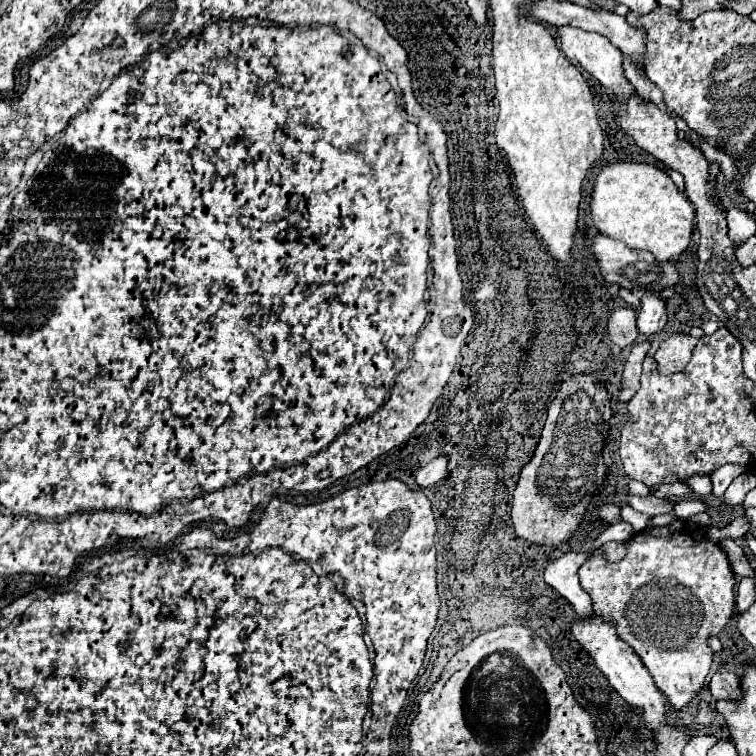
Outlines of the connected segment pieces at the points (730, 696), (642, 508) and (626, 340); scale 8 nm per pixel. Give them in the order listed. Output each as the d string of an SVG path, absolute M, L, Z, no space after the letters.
M718 671L712 675L708 689L712 693L712 697L718 700L740 701L740 697L742 697L740 677L728 671Z
M628 495L626 503L630 507L634 507L640 513L648 513L648 515L662 515L662 513L670 513L674 509L674 503L658 499L654 495L646 495L646 497L638 497L638 495Z
M622 307L622 309L616 309L610 315L608 317L608 335L610 335L610 339L612 339L614 345L628 347L638 337L634 309Z

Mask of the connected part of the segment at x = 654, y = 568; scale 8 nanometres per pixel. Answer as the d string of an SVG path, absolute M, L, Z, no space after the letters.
M674 519L670 525L650 527L632 535L628 539L628 553L620 563L608 563L600 553L582 565L578 575L582 589L592 599L594 613L616 623L620 639L624 639L642 659L656 687L676 709L686 707L702 687L712 665L708 637L718 635L718 631L722 631L732 615L736 579L730 569L726 551L718 543L710 541L702 527L688 519Z

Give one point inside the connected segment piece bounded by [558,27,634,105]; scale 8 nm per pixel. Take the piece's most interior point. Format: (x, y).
(592, 52)

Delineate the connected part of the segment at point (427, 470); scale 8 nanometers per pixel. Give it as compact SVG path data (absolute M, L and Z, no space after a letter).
M440 455L440 457L432 459L430 463L426 463L416 473L416 485L418 487L430 487L430 485L438 483L446 475L446 463L448 463L448 459L444 455Z

